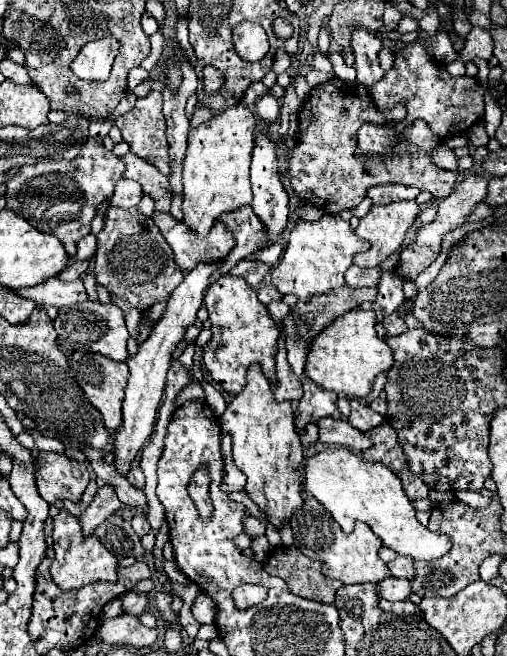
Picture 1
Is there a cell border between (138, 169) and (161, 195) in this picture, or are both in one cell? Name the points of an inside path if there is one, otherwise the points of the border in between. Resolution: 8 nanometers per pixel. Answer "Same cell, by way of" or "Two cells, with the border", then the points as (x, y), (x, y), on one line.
Same cell, by way of (154, 180)

